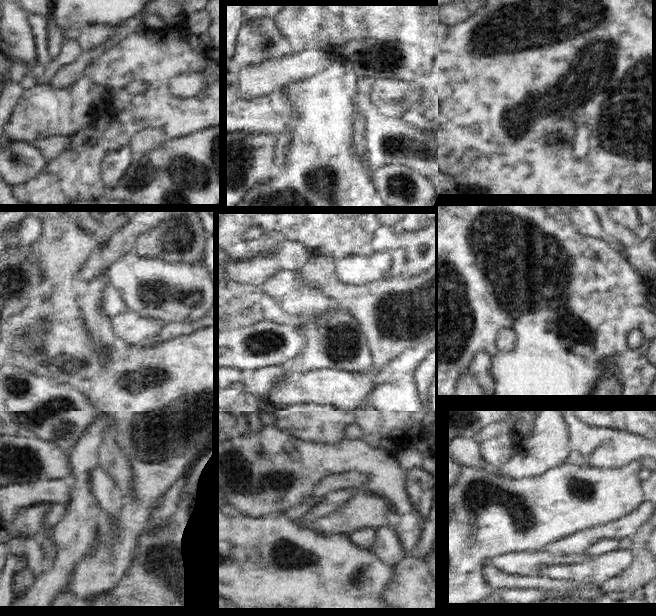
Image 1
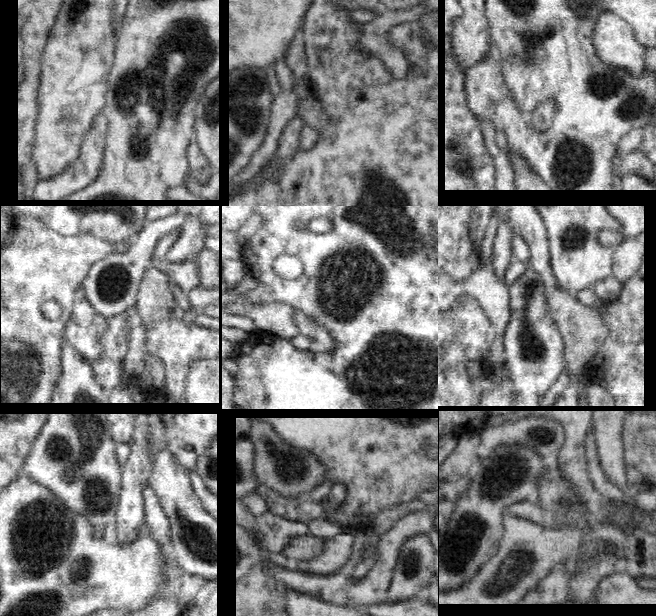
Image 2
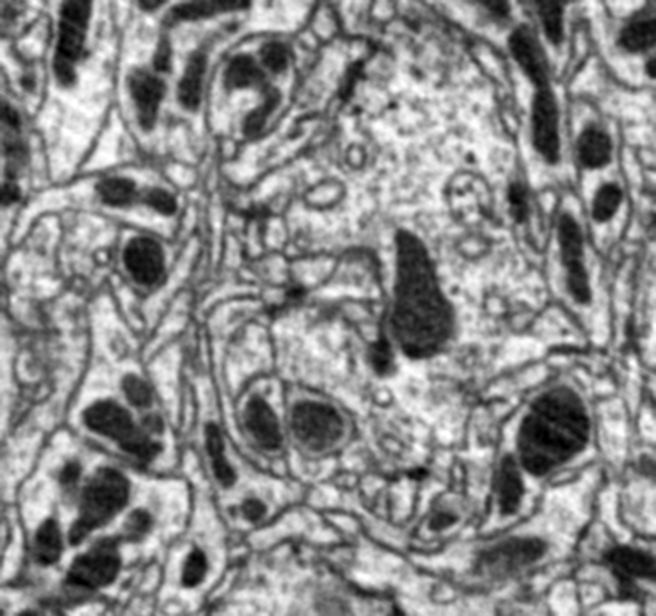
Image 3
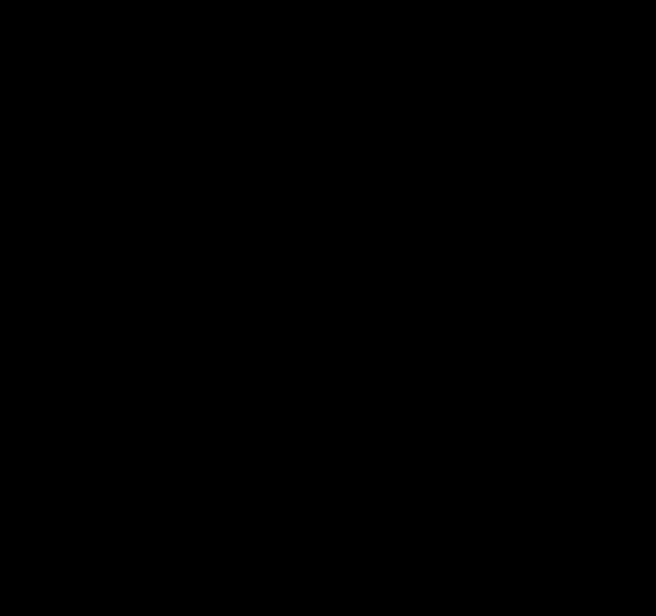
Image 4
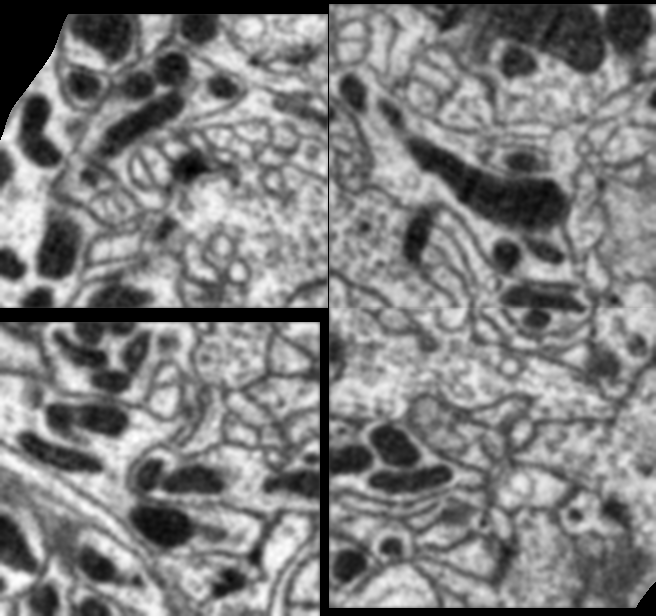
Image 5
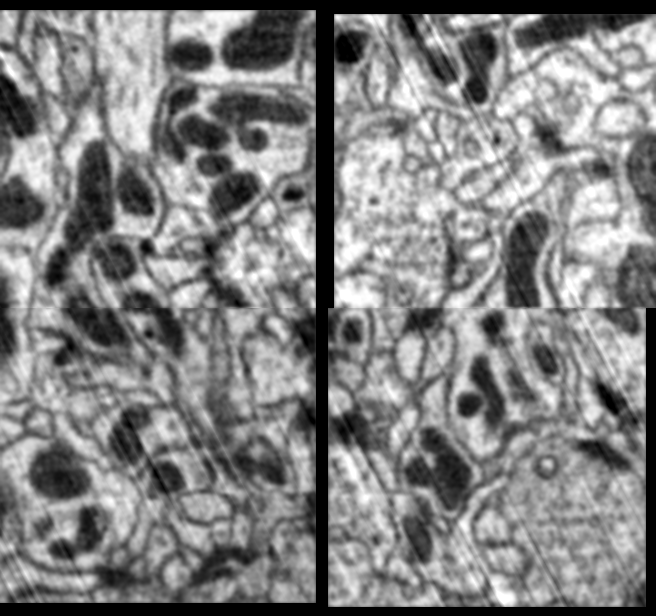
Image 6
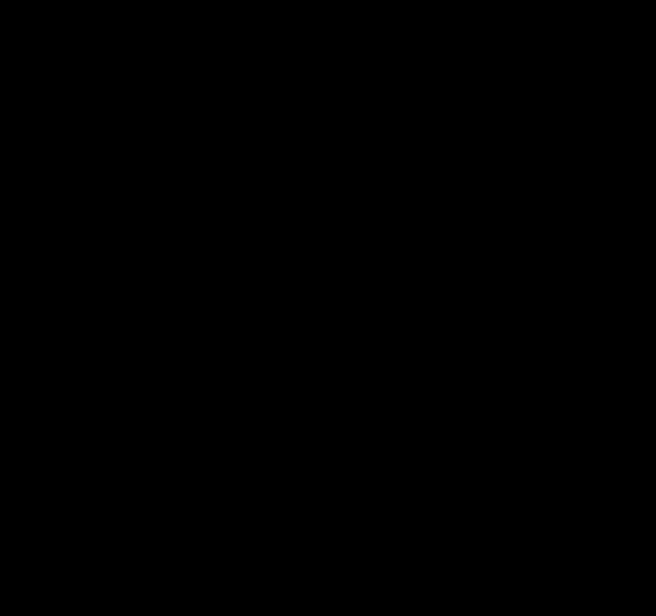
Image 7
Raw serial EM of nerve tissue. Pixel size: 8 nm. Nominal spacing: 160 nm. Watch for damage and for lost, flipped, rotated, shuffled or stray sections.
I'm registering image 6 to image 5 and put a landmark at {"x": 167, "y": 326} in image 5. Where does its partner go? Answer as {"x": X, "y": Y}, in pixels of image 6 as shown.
{"x": 238, "y": 179}

